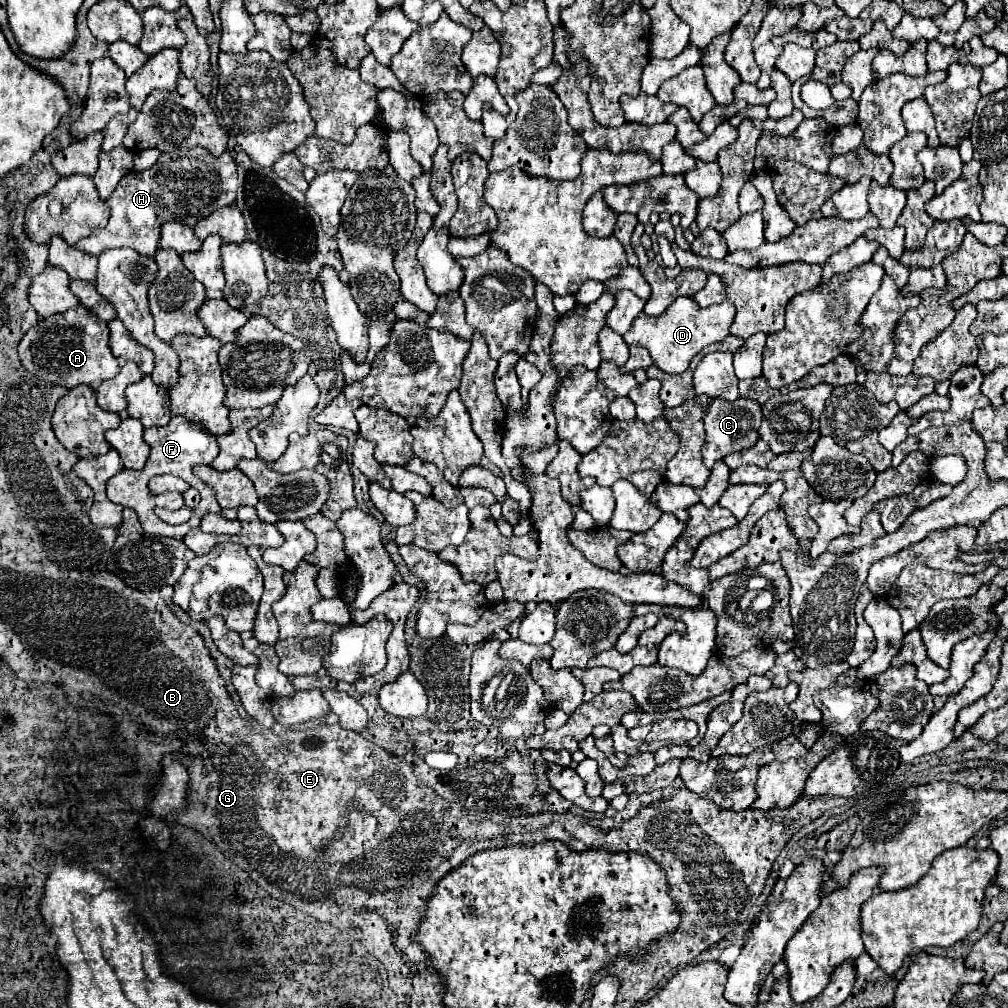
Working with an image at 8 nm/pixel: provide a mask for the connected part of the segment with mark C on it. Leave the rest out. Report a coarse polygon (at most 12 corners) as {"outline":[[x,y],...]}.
{"outline":[[715,398],[703,422],[703,464],[751,448],[761,408]]}

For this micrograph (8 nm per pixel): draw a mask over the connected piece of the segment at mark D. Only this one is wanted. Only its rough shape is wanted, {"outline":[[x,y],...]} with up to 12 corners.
{"outline":[[677,298],[661,316],[641,312],[623,334],[657,368],[683,374],[723,342],[733,302],[701,308]]}

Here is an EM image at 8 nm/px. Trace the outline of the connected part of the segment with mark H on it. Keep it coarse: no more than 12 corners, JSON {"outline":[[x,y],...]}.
{"outline":[[163,152],[111,194],[107,226],[75,248],[153,256],[161,224],[235,202],[229,152]]}

